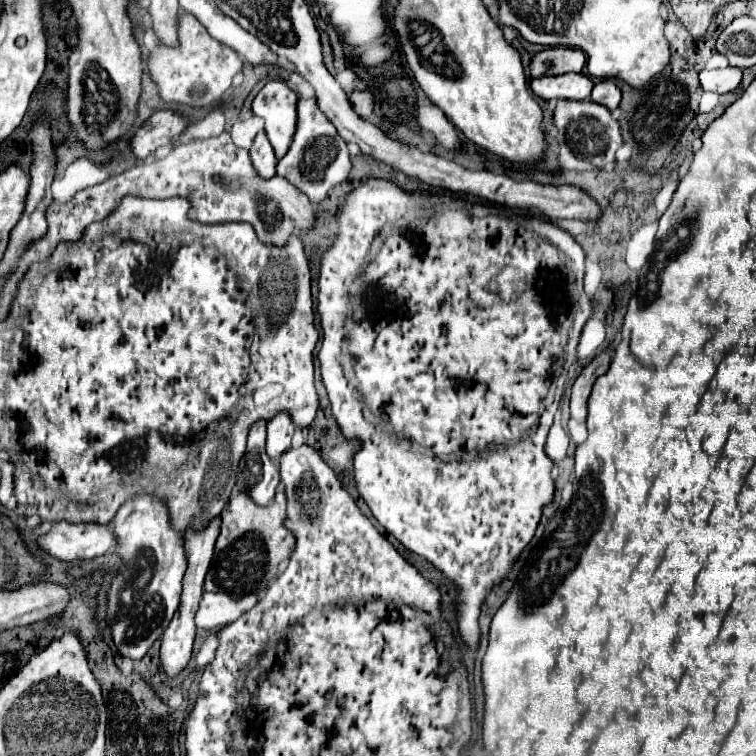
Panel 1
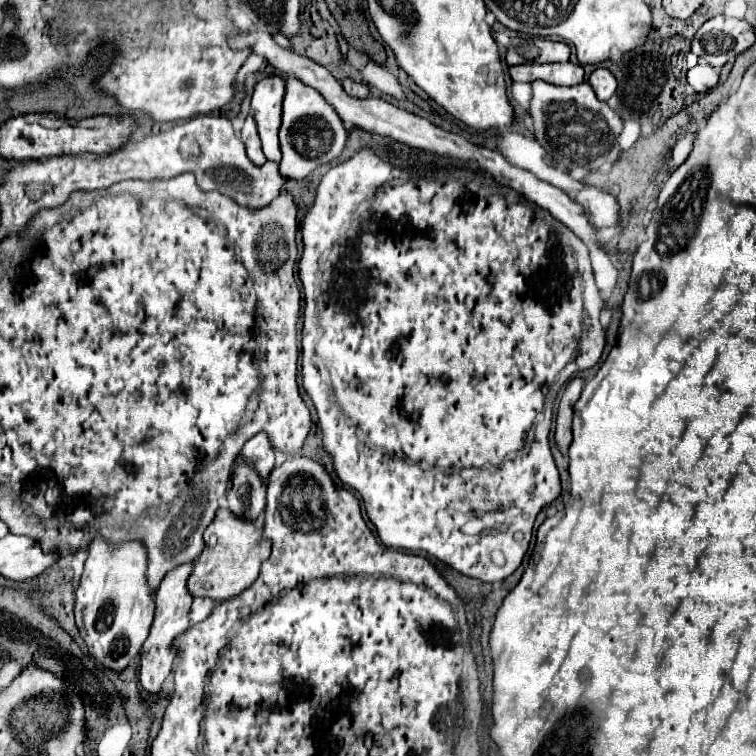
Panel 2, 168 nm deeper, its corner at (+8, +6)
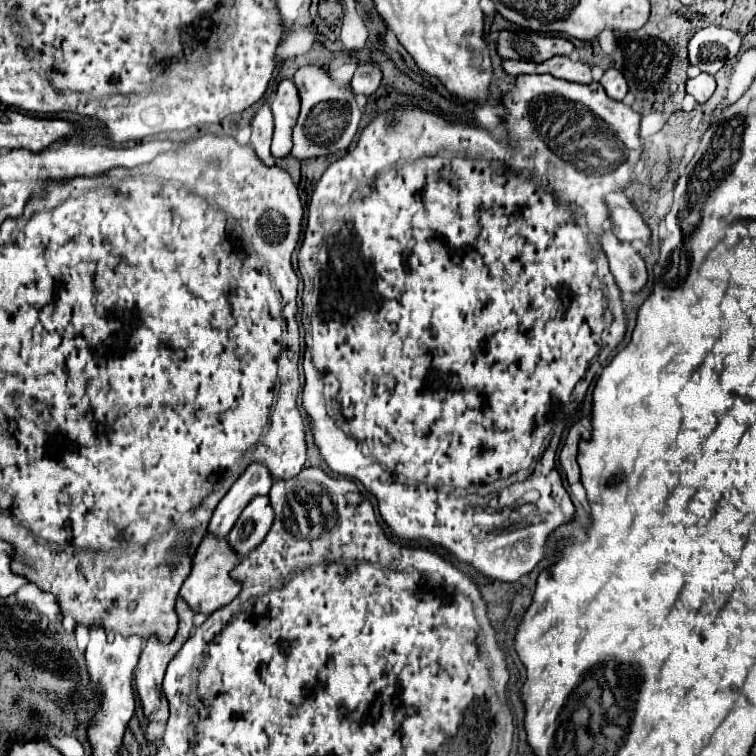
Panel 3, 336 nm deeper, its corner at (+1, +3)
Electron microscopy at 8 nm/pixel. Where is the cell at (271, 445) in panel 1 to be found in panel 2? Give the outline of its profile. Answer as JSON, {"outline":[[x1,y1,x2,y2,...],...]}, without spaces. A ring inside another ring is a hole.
{"outline":[[259,432,251,440,247,440,247,444,243,446,243,450,239,454,239,460,241,458,253,462,259,476,267,478,275,466,275,448,273,448,273,444,269,444,269,436,265,436,265,432,263,434]]}

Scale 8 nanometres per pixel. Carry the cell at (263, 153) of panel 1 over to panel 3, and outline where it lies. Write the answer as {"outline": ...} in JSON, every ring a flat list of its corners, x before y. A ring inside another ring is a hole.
{"outline":[[264,103,256,117,252,119,252,147,256,151,256,155,260,157,260,161,264,165,276,165,276,159,272,157,270,153,270,141,272,141,272,111,270,111,270,105]]}

